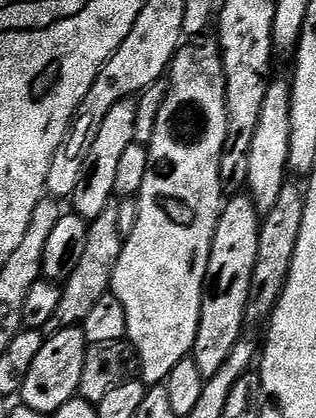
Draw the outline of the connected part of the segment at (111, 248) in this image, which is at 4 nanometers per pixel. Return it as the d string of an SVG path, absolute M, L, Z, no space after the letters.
M112 199L98 217L89 222L88 243L84 243L84 256L76 271L61 286L60 307L56 307L56 321L62 327L81 326L82 320L100 303L100 299L111 292L110 280L116 263L122 254L124 238L120 235L120 204Z

